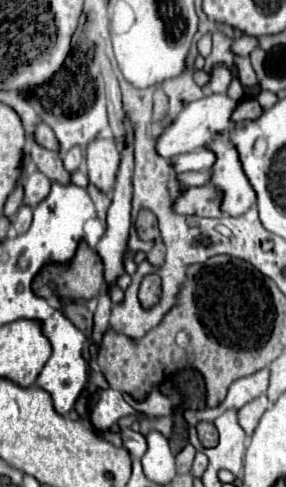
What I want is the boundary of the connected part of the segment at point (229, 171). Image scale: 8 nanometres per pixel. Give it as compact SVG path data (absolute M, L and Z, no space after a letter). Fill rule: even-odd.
M214 139L210 149L218 157L212 167L212 183L224 191L222 211L232 217L242 215L256 203L256 193L240 167L240 159L236 159L236 147L224 139Z

